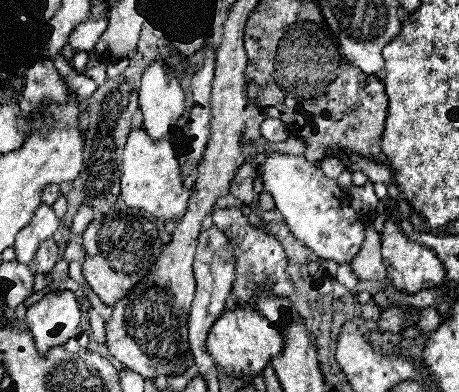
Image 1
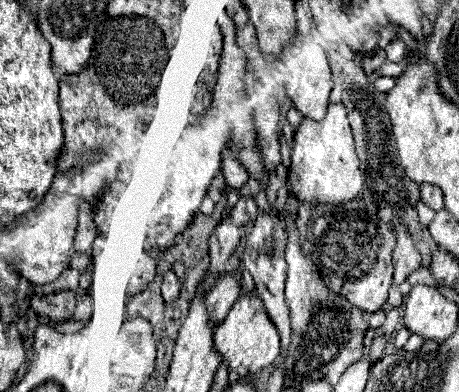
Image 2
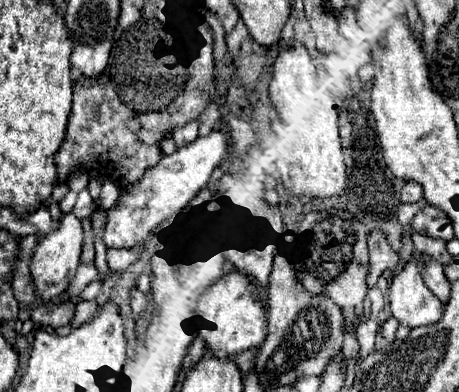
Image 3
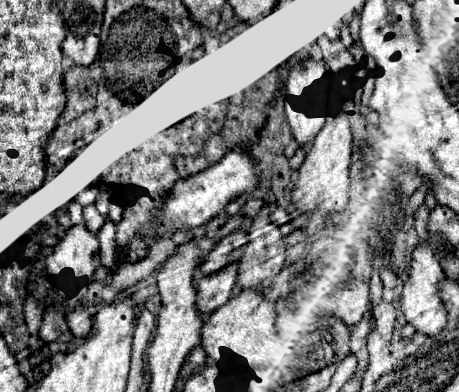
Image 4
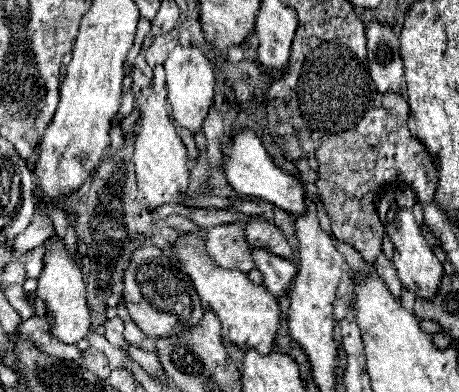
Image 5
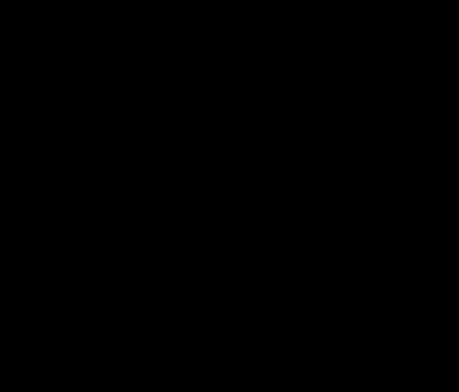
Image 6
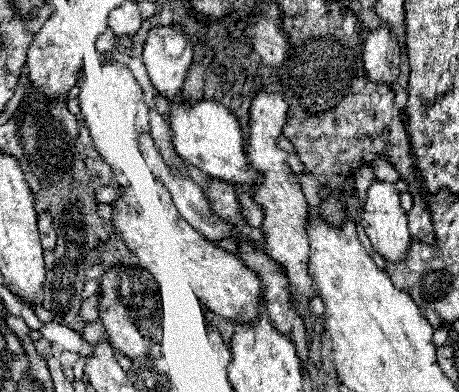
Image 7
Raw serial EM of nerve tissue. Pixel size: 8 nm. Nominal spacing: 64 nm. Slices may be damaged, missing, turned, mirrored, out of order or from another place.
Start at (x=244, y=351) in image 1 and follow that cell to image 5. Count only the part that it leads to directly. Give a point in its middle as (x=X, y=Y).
(x=248, y=317)

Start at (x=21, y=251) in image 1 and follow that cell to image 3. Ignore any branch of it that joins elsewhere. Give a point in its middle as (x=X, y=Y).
(x=429, y=221)

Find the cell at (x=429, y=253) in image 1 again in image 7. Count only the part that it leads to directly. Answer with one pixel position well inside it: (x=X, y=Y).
(x=383, y=223)

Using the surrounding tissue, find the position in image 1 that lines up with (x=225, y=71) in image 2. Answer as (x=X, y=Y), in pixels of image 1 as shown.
(x=236, y=66)

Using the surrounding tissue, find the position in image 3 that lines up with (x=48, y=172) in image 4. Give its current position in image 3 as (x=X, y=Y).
(x=55, y=178)

